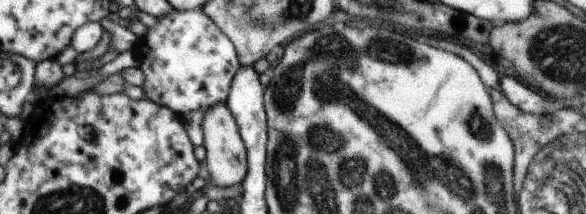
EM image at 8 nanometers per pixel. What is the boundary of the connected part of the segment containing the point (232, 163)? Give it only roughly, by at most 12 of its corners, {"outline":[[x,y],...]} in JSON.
{"outline":[[228,101],[203,113],[208,176],[234,187],[248,150]]}

